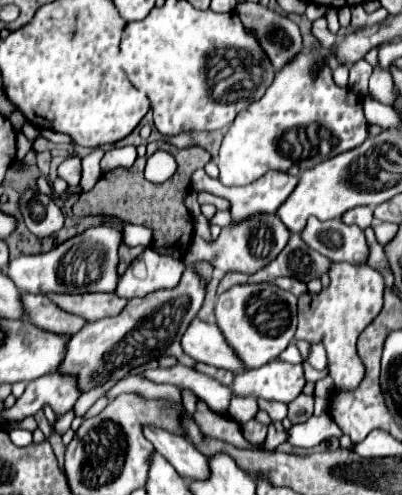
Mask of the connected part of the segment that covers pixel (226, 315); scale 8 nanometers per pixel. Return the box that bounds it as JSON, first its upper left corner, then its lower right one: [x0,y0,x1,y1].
[215,282,297,368]

